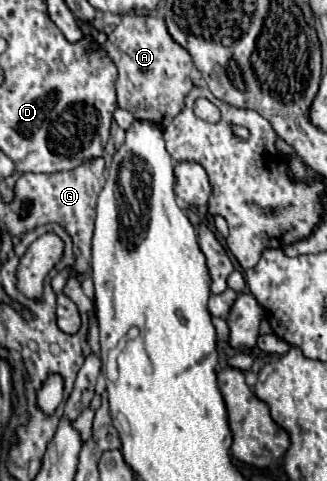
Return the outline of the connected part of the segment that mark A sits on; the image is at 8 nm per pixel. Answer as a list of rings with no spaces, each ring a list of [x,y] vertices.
[[[124,16],[116,24],[114,32],[108,34],[108,40],[102,44],[102,50],[114,62],[118,68],[118,80],[116,80],[116,94],[118,94],[118,106],[132,112],[136,120],[148,120],[154,122],[160,130],[164,130],[180,112],[184,106],[186,94],[192,90],[192,80],[190,80],[190,70],[192,70],[192,58],[190,54],[176,44],[162,18],[156,16]]]

